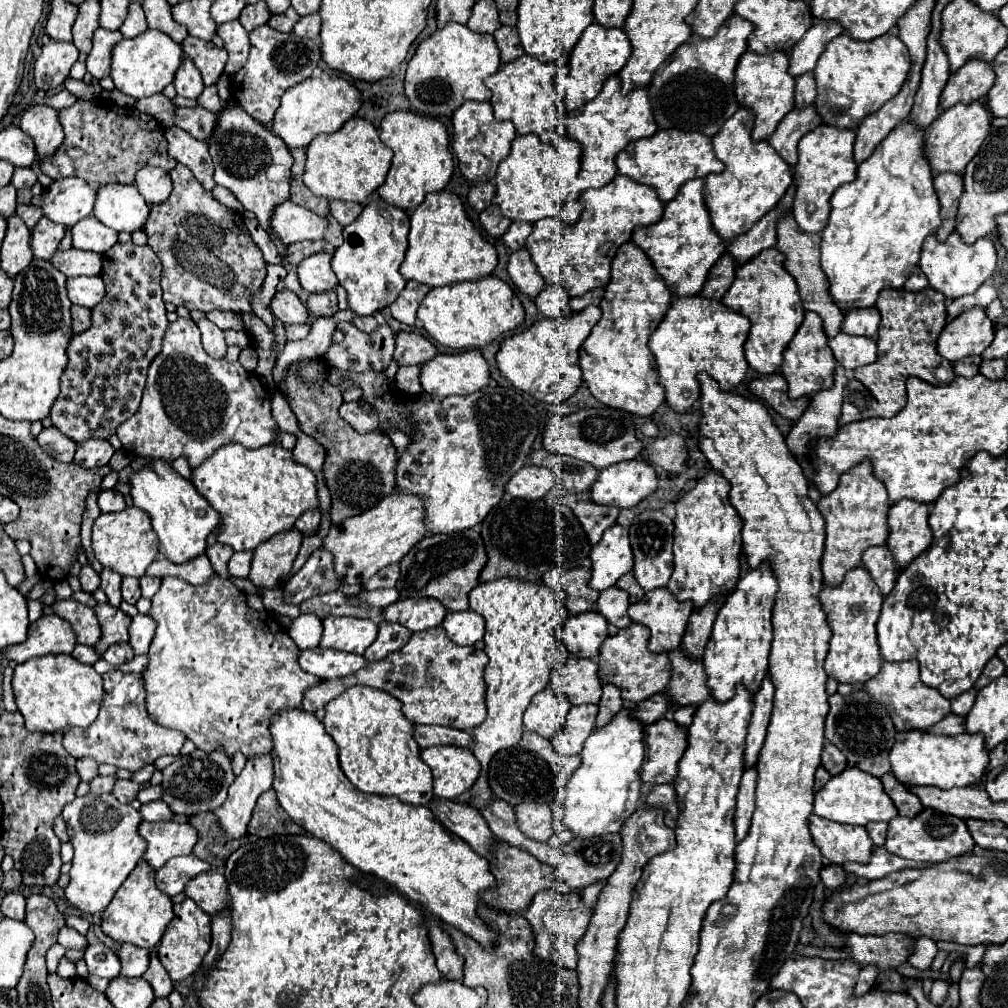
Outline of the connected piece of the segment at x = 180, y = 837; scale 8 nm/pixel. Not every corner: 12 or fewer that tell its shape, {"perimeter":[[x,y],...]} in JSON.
{"perimeter":[[141,822],[151,868],[191,854],[197,830],[177,822]]}

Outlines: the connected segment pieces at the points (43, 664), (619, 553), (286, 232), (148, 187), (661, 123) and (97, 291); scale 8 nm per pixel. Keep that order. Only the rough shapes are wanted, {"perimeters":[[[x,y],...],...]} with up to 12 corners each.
{"perimeters":[[[67,654],[17,664],[25,728],[89,726],[103,682]],[[615,524],[591,548],[597,592],[633,570],[627,528]],[[293,202],[273,210],[269,228],[281,242],[321,240],[327,218]],[[143,166],[135,186],[149,204],[165,202],[171,178],[165,170]],[[729,16],[655,72],[659,130],[715,136],[753,24]],[[101,276],[67,280],[73,304],[93,308],[103,300]]]}

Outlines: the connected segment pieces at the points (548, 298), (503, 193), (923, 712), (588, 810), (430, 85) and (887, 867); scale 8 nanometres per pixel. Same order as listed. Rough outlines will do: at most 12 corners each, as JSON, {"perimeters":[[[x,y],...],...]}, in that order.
{"perimeters":[[[545,286],[535,298],[543,318],[569,318],[569,296]],[[517,136],[495,176],[513,222],[581,216],[581,152]],[[883,662],[865,690],[903,730],[967,716],[977,690],[949,700],[921,682],[919,662]],[[605,684],[553,828],[619,832],[639,808],[643,724]],[[451,22],[417,46],[405,96],[451,116],[491,98],[491,34]],[[883,846],[869,864],[843,864],[849,874],[879,880],[885,874],[929,864],[897,858]]]}

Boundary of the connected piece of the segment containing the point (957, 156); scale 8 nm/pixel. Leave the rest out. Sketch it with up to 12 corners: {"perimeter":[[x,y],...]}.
{"perimeter":[[985,102],[955,104],[925,130],[933,174],[961,174],[991,130]]}

